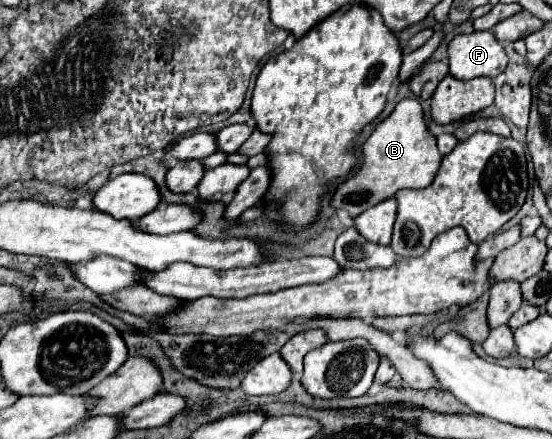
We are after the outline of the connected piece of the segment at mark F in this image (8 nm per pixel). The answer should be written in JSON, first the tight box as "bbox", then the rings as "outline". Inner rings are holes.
{"bbox":[448,32,508,80],"outline":[[[486,32],[458,34],[448,44],[450,74],[458,80],[476,76],[496,78],[508,64],[508,56],[496,36]]]}

